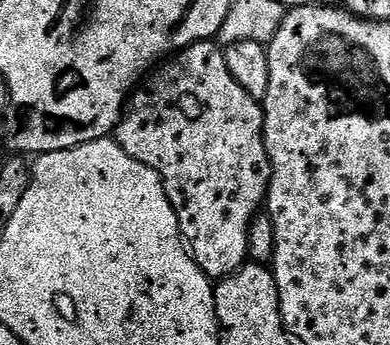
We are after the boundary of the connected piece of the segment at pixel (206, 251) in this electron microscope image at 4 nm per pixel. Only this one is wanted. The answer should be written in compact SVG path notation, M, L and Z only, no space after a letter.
M216 41L197 42L194 46L189 46L176 56L170 57L156 72L150 73L133 91L127 103L127 109L122 113L120 123L115 131L115 140L125 149L127 156L147 164L147 168L161 174L165 191L175 208L177 219L181 225L181 237L185 239L201 271L210 280L229 278L235 271L246 265L247 259L250 257L249 229L252 227L254 218L262 213L263 207L266 205L273 169L265 147L265 111L262 103L253 98L247 92L247 88L243 88L243 84L239 84L239 80L235 80L235 76L231 76L231 71L227 68L224 49Z

